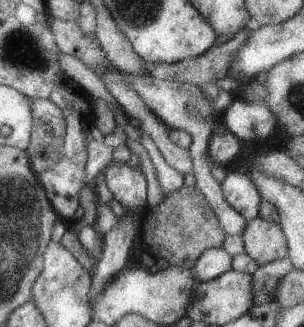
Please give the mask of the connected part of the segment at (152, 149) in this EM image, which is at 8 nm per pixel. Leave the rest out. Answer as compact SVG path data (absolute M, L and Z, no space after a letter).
M140 127L140 143L145 147L155 170L157 170L157 180L161 192L167 196L171 193L177 192L181 187L184 187L184 176L176 171L171 165L167 164L167 161L163 158L163 155L159 152L157 145L153 142L150 135Z

